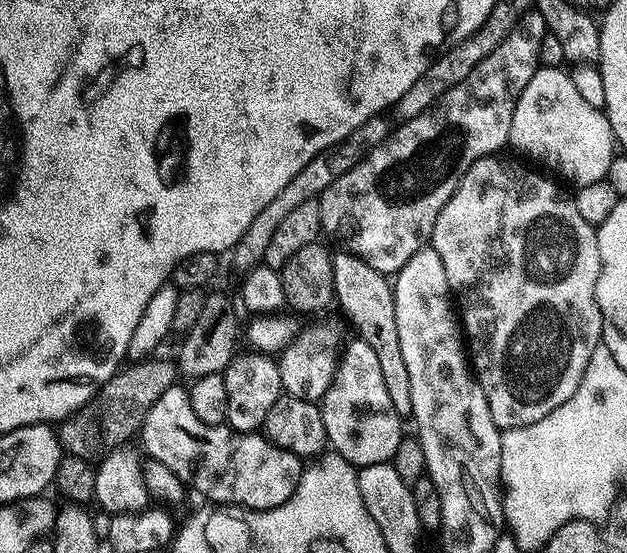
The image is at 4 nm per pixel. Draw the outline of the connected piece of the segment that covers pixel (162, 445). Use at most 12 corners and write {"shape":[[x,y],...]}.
{"shape":[[180,385],[154,401],[145,456],[213,504],[265,511],[301,456],[206,425]]}

